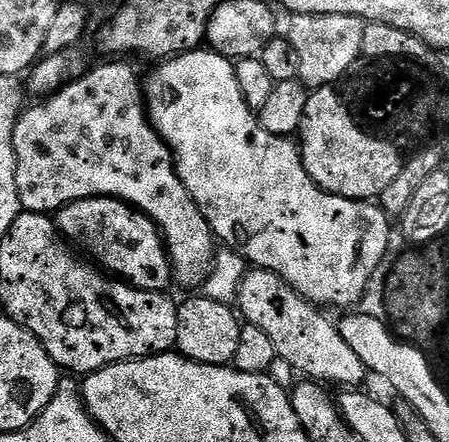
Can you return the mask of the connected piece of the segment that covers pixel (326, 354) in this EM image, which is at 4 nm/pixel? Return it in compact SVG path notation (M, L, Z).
M249 270L240 282L240 291L234 303L243 322L258 325L258 329L264 330L274 344L276 357L290 361L305 380L321 385L337 383L340 389L360 389L365 386L364 378L369 378L369 369L362 365L358 353L346 345L339 326L335 322L331 323L321 308L303 299L273 271Z

